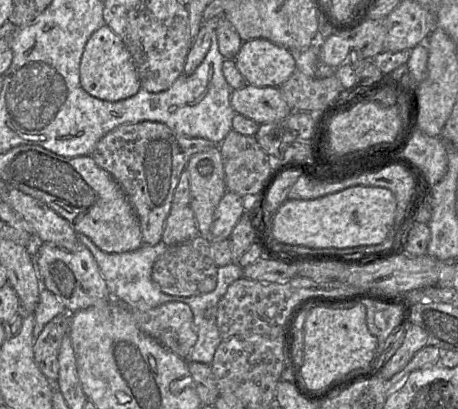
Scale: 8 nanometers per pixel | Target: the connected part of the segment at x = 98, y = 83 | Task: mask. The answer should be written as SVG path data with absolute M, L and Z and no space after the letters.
M103 25L87 41L80 61L80 85L91 96L104 101L119 101L134 96L141 89L136 66L122 39Z

